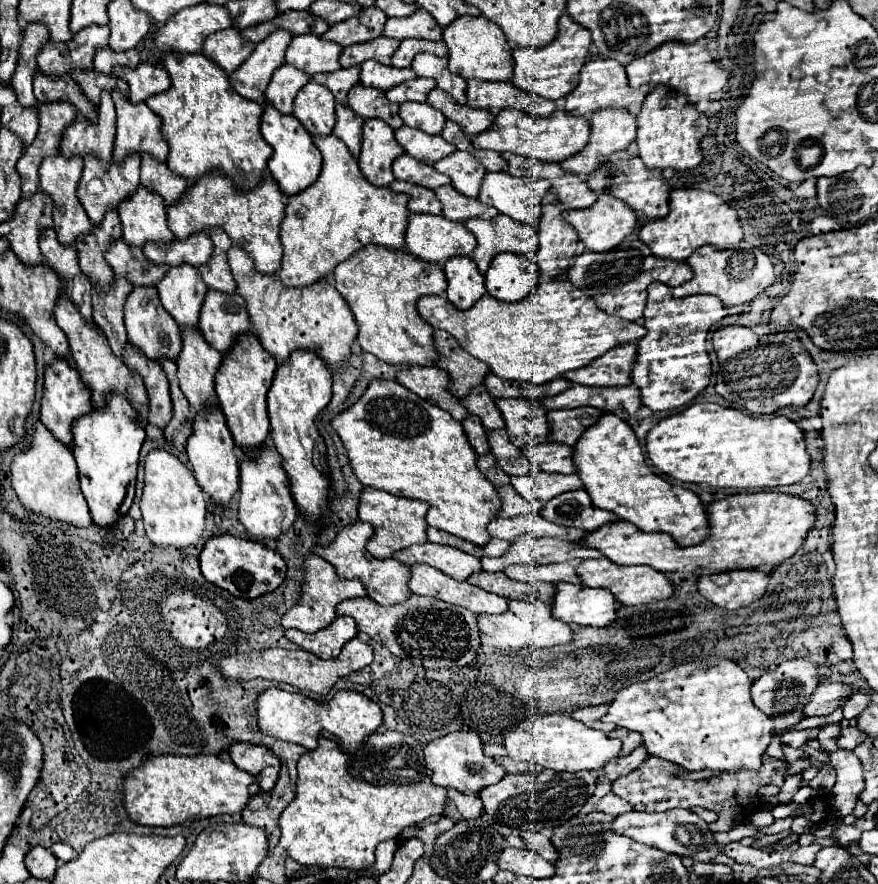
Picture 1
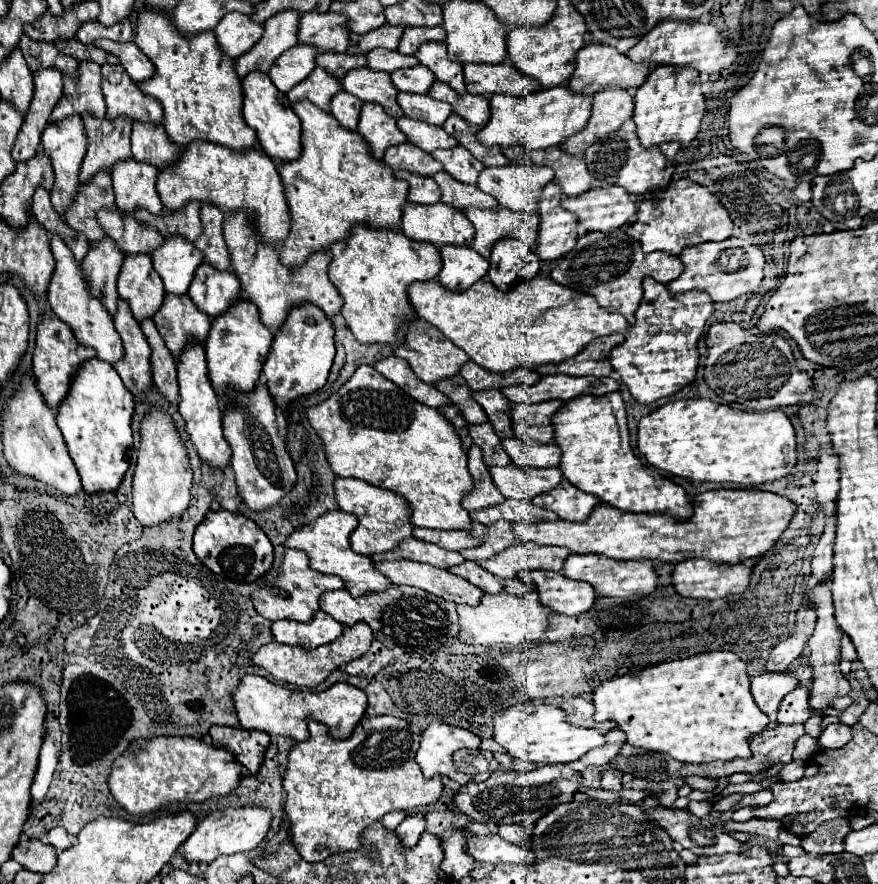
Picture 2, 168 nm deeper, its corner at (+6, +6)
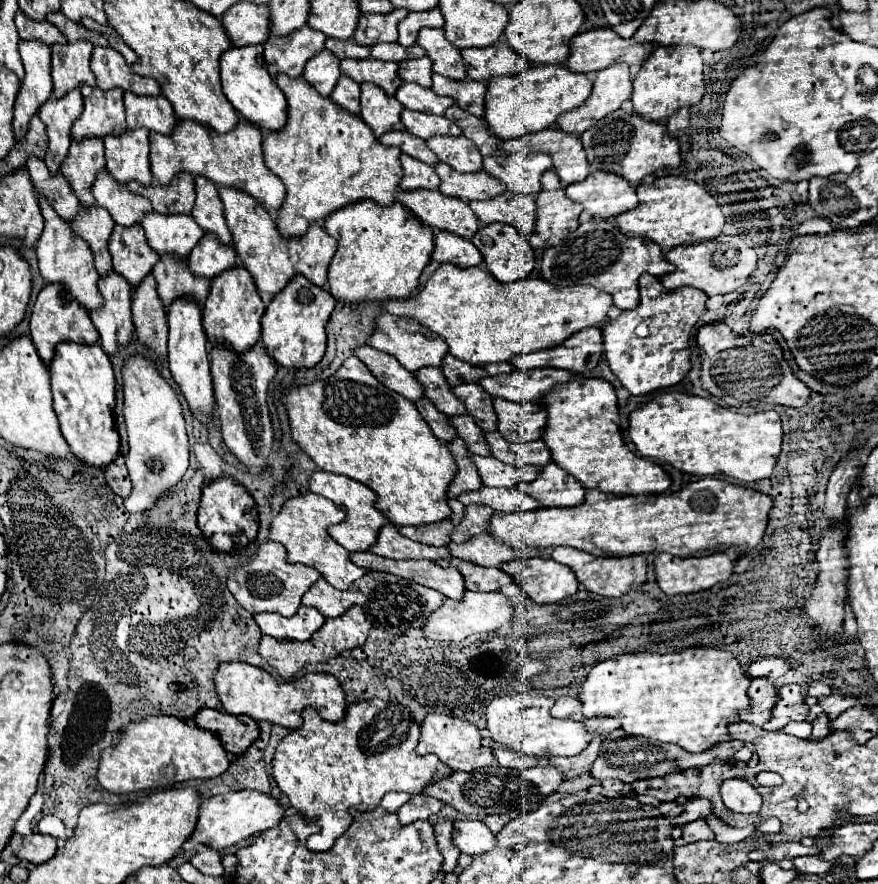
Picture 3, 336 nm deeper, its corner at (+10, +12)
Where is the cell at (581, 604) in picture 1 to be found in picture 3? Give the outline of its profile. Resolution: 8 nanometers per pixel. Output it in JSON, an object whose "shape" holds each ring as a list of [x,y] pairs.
{"shape":[[[530,558],[510,560],[500,566],[518,588],[538,604],[554,604],[578,590],[578,580],[568,566],[554,560]]]}

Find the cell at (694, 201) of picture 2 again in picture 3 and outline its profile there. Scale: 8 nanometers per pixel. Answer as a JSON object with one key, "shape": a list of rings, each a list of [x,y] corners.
{"shape":[[[682,176],[656,178],[650,184],[638,186],[640,204],[616,216],[616,228],[626,236],[642,236],[656,242],[664,254],[682,244],[698,244],[718,236],[724,228],[724,214],[718,202],[696,182]]]}

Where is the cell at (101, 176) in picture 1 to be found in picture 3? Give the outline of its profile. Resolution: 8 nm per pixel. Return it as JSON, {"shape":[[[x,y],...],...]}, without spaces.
{"shape":[[[80,86],[82,90],[82,96],[84,96],[84,110],[78,118],[78,122],[72,124],[72,136],[76,140],[84,140],[84,138],[102,138],[106,134],[122,134],[126,130],[126,118],[124,118],[124,102],[122,102],[122,96],[124,96],[124,90],[118,90],[118,88],[112,88],[112,90],[100,90],[98,86],[92,88],[92,86]]]}

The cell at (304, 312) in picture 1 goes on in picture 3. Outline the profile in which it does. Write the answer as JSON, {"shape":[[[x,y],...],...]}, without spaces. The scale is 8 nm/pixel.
{"shape":[[[220,186],[218,194],[224,202],[226,222],[232,232],[234,250],[242,266],[254,276],[256,288],[264,300],[270,300],[274,294],[278,294],[296,274],[304,274],[316,286],[326,284],[326,272],[336,252],[336,242],[318,222],[310,224],[306,234],[298,238],[282,238],[276,228],[276,222],[256,198],[230,186]]]}

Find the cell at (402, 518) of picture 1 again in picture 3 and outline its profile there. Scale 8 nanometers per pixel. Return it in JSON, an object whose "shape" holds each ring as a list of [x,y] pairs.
{"shape":[[[318,470],[318,472],[312,474],[308,486],[310,486],[310,492],[320,494],[320,496],[332,500],[332,502],[346,514],[346,518],[344,518],[340,524],[334,524],[334,526],[328,528],[328,534],[330,534],[340,546],[344,546],[348,552],[370,550],[370,546],[376,542],[378,530],[380,530],[380,528],[384,526],[384,522],[386,522],[386,516],[380,514],[380,512],[374,508],[374,504],[376,504],[376,494],[374,494],[368,486],[364,486],[364,484],[360,484],[360,482],[356,482],[356,480],[350,480],[350,478],[340,476],[340,474],[336,476],[336,474],[330,474],[330,472],[322,472],[322,470]]]}

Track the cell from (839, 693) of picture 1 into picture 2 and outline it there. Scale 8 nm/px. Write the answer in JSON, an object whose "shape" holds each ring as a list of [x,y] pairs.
{"shape":[[[801,685],[790,692],[778,710],[778,722],[780,724],[804,724],[812,715],[812,709],[808,703],[809,690]]]}

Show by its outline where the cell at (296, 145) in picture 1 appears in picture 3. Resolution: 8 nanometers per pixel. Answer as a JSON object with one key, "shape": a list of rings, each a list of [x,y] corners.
{"shape":[[[232,46],[220,56],[220,74],[222,74],[222,90],[232,106],[250,122],[260,126],[262,130],[280,130],[286,122],[286,98],[282,90],[276,86],[272,76],[268,74],[268,66],[262,58],[262,46]]]}

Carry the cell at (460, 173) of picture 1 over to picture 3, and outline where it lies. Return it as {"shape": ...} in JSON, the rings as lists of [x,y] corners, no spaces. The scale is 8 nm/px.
{"shape":[[[434,136],[428,138],[426,144],[440,162],[450,164],[458,172],[482,170],[482,154],[466,136]]]}

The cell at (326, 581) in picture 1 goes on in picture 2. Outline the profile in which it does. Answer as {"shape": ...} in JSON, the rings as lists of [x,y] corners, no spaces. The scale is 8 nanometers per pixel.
{"shape":[[[286,548],[284,554],[284,564],[282,564],[282,574],[278,578],[274,578],[270,584],[256,588],[252,592],[252,602],[254,608],[268,620],[276,622],[276,620],[296,620],[296,622],[310,622],[314,612],[318,612],[318,600],[324,592],[328,590],[340,590],[344,588],[344,582],[338,576],[328,576],[328,574],[320,574],[316,570],[310,568],[310,560],[306,552],[294,550],[294,548]]]}

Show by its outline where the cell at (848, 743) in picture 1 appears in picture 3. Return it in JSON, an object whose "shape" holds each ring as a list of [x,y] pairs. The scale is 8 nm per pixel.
{"shape":[[[820,714],[814,722],[812,722],[812,734],[810,734],[810,740],[822,740],[830,734],[830,728],[828,728],[828,718],[824,714]]]}

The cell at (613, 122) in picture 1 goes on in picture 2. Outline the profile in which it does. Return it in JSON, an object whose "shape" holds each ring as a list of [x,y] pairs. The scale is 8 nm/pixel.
{"shape":[[[608,88],[594,94],[592,116],[586,128],[560,144],[562,152],[572,156],[582,156],[588,146],[592,146],[602,136],[616,132],[626,120],[632,118],[634,98],[624,88]]]}

